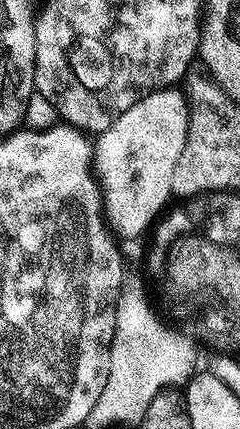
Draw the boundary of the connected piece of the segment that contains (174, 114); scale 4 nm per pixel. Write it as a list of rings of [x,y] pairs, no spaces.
[[[164,87],[162,91],[149,93],[137,101],[137,105],[125,109],[125,113],[115,116],[98,136],[99,141],[94,142],[93,167],[105,192],[105,217],[120,240],[135,239],[148,226],[147,231],[167,207],[167,199],[172,198],[173,169],[177,169],[179,154],[181,149],[185,149],[188,114],[186,94],[175,87]]]

